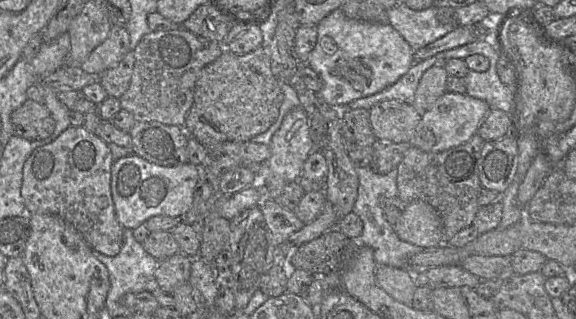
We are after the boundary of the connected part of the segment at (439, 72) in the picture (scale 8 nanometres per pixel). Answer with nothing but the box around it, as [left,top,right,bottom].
[413,63,449,115]

